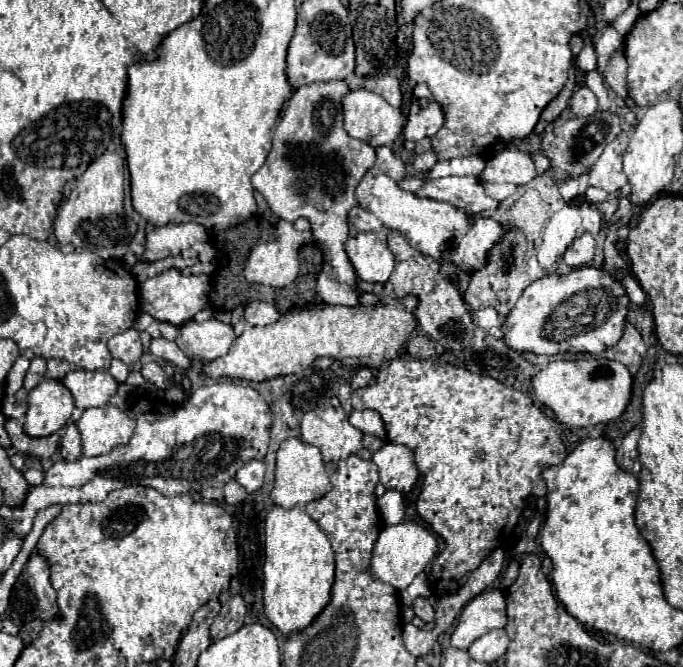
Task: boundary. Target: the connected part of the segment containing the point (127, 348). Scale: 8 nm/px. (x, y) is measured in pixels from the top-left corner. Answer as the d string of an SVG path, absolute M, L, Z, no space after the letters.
M134 328L124 330L122 334L116 334L108 340L108 350L114 358L122 360L124 364L136 364L142 356L140 348L140 334Z

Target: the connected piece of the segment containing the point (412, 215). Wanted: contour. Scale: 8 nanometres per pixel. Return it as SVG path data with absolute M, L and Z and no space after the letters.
M364 176L356 188L356 202L360 208L372 212L388 230L400 232L412 248L432 256L440 264L440 274L446 280L458 280L458 270L474 274L484 268L488 252L508 232L502 224L492 218L472 218L464 210L458 210L446 202L420 198L412 192L402 190L388 176Z

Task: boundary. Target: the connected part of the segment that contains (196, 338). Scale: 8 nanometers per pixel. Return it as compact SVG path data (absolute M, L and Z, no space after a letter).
M212 318L202 324L190 320L182 326L180 348L188 358L198 358L202 362L216 360L228 352L234 342L232 326Z

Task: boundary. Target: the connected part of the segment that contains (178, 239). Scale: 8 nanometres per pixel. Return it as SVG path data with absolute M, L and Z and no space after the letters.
M168 224L154 228L146 234L146 246L142 262L156 262L168 256L178 256L182 250L204 242L206 230L200 224Z

